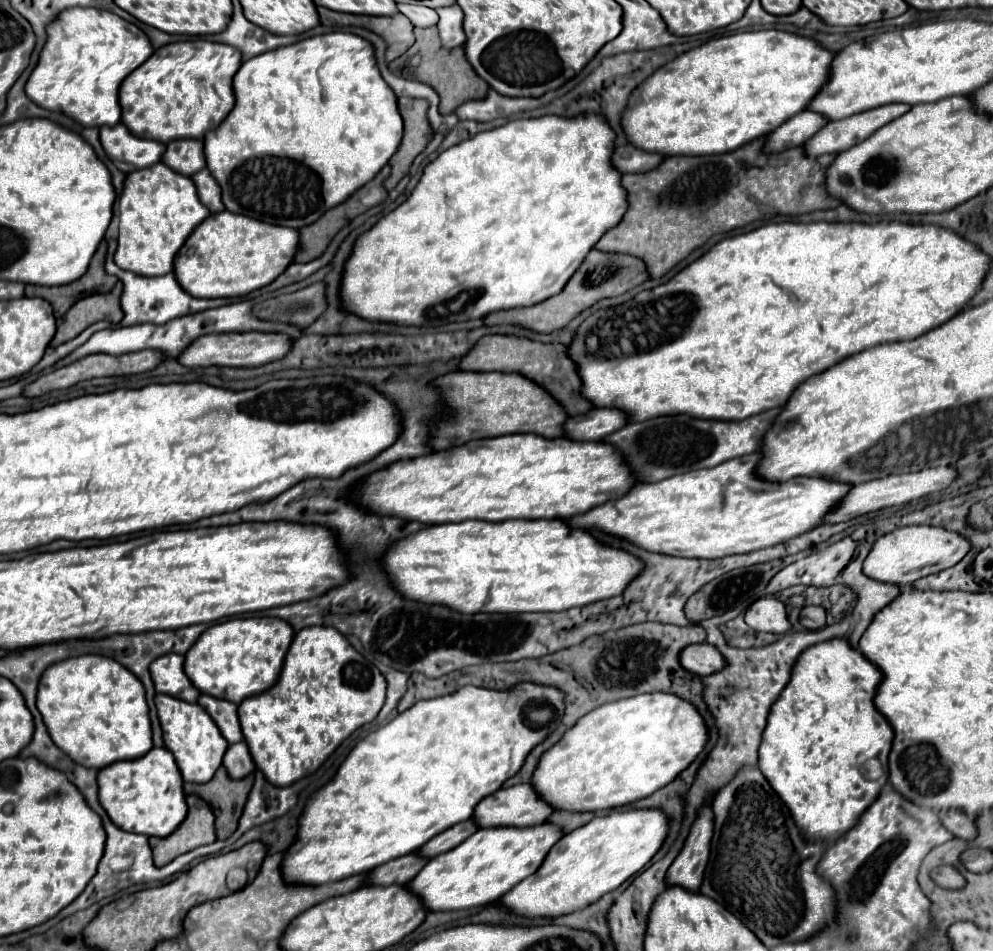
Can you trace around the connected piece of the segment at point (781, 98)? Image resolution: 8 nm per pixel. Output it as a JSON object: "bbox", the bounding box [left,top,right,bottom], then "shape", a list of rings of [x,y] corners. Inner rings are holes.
{"bbox":[622,30,832,156],"shape":[[[780,30],[740,32],[710,40],[676,56],[634,90],[630,104],[626,104],[626,112],[622,112],[626,140],[638,150],[662,156],[708,156],[732,152],[754,138],[766,136],[778,128],[778,124],[802,112],[826,82],[830,58],[832,52],[820,48],[814,40]]]}

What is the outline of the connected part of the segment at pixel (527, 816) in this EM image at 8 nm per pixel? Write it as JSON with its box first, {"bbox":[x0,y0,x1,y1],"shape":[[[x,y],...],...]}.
{"bbox":[474,784,554,828],"shape":[[[518,784],[510,788],[500,788],[486,800],[478,802],[474,808],[474,820],[480,828],[490,826],[516,826],[528,828],[534,824],[544,824],[544,820],[554,810],[544,804],[530,784]]]}

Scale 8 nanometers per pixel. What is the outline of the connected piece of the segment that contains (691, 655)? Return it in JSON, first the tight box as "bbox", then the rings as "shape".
{"bbox":[680,642,724,676],"shape":[[[702,642],[694,646],[690,644],[680,652],[680,666],[696,676],[706,676],[724,668],[724,660],[714,646]]]}

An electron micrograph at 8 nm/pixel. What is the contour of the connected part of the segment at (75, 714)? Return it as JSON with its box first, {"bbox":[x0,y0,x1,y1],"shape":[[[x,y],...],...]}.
{"bbox":[36,654,152,768],"shape":[[[84,654],[44,670],[36,706],[54,744],[86,768],[134,760],[152,748],[152,730],[142,682],[112,658]]]}

